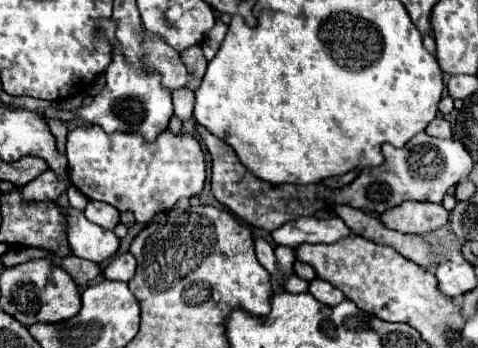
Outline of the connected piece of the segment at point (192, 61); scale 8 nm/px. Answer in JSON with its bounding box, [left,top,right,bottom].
[180,44,208,78]

